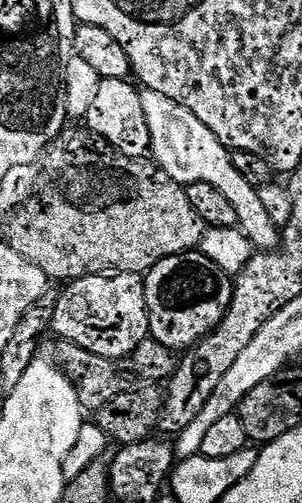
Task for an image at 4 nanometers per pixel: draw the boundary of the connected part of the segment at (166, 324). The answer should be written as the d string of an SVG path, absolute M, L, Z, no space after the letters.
M206 252L168 256L148 271L144 281L146 311L150 321L149 337L175 352L185 351L215 330L230 303L231 279Z

